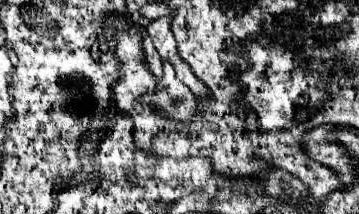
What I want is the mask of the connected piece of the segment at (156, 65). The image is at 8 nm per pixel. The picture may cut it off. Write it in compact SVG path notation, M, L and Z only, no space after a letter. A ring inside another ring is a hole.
M146 30L142 32L142 36L144 36L144 50L146 50L146 62L148 62L150 70L154 72L156 80L160 80L160 78L162 78L162 58L160 58L160 54L156 52L156 48L154 48L154 44L152 44L152 40L150 40L150 36L148 36Z

